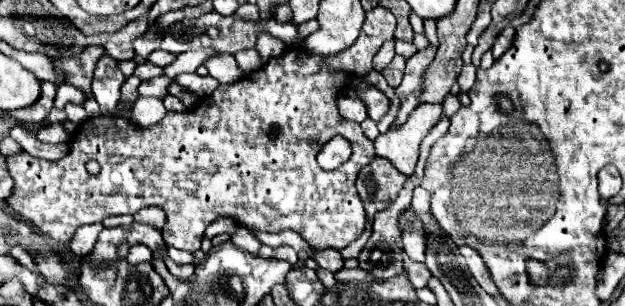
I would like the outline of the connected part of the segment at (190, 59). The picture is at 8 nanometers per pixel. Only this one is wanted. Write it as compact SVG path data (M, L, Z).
M198 49L198 51L186 51L176 57L172 65L164 69L166 77L176 77L180 73L196 73L200 65L204 65L210 57L216 57L218 53L212 53L212 49Z

